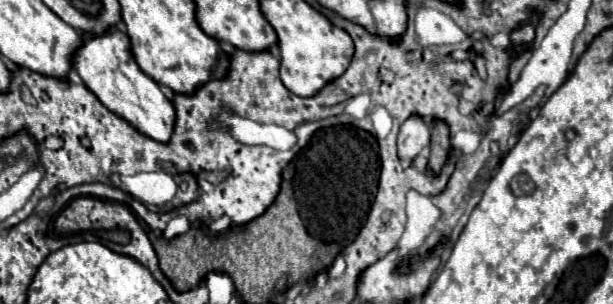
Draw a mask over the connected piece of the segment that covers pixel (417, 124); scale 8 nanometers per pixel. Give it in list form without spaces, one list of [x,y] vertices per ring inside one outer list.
[[[410,115],[398,135],[398,155],[402,161],[414,161],[430,145],[430,123],[420,115]]]

